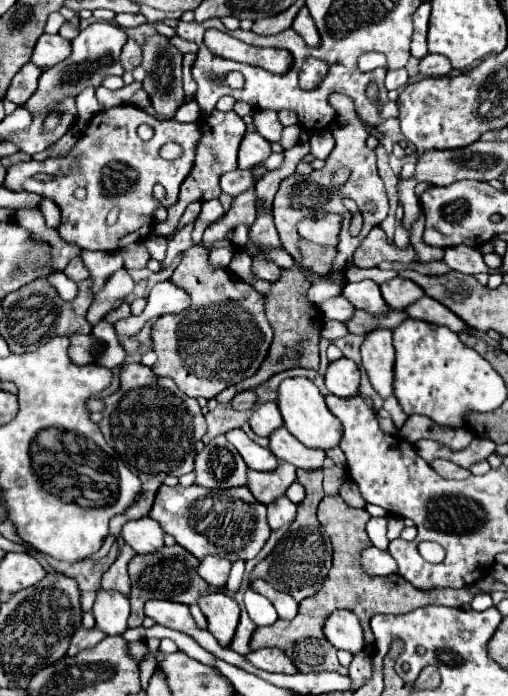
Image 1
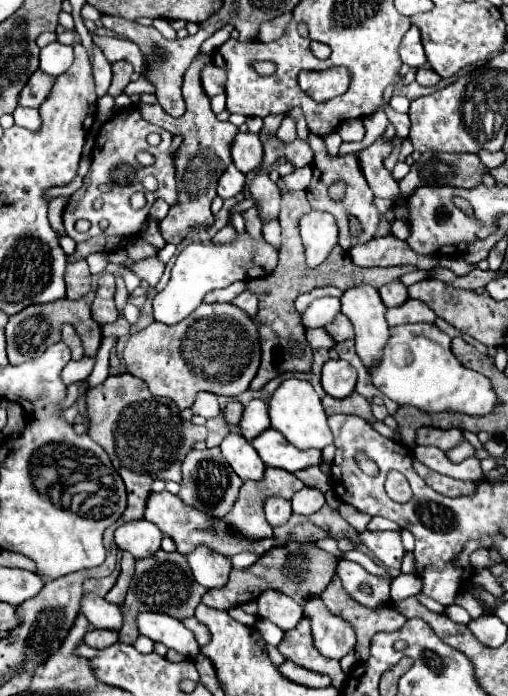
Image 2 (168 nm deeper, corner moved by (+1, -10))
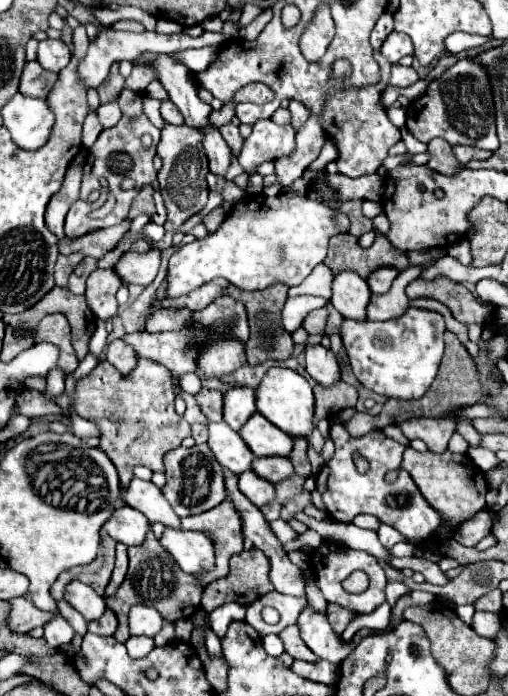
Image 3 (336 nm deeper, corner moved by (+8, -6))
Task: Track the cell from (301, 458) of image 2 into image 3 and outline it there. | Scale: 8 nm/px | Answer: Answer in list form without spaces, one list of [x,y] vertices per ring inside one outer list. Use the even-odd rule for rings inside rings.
[[[258,411],[244,423],[240,429],[240,437],[244,443],[252,449],[256,457],[268,457],[268,455],[290,455],[292,451],[292,439],[280,431],[276,425],[272,425],[264,415]]]

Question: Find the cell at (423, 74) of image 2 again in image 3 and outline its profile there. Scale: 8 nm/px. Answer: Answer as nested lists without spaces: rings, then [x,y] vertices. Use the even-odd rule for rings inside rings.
[[[398,63],[392,65],[388,85],[392,85],[392,87],[410,87],[416,81],[418,81],[418,75],[416,75],[416,71],[412,67],[402,67]]]

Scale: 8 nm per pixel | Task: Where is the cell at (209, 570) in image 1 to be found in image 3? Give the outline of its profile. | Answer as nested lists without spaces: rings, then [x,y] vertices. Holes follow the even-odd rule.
[[[166,529],[160,537],[160,545],[176,559],[182,571],[200,573],[212,571],[214,563],[214,545],[200,531],[182,531],[182,529]]]

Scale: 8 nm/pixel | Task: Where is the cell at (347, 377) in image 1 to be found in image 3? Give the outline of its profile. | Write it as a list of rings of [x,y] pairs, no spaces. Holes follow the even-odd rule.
[[[306,345],[306,373],[324,387],[340,381],[340,367],[336,357],[322,345]]]

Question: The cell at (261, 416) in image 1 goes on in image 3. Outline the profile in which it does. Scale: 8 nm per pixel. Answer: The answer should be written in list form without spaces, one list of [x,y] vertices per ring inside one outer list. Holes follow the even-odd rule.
[[[234,385],[224,393],[224,421],[234,431],[240,431],[240,427],[250,419],[254,411],[256,411],[254,389]]]

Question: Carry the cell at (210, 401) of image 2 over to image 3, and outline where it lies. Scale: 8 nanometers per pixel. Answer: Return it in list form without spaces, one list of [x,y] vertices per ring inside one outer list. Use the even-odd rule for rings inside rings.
[[[184,373],[180,377],[180,387],[190,393],[190,395],[196,395],[200,389],[202,389],[202,383],[200,383],[200,377],[196,373]]]

